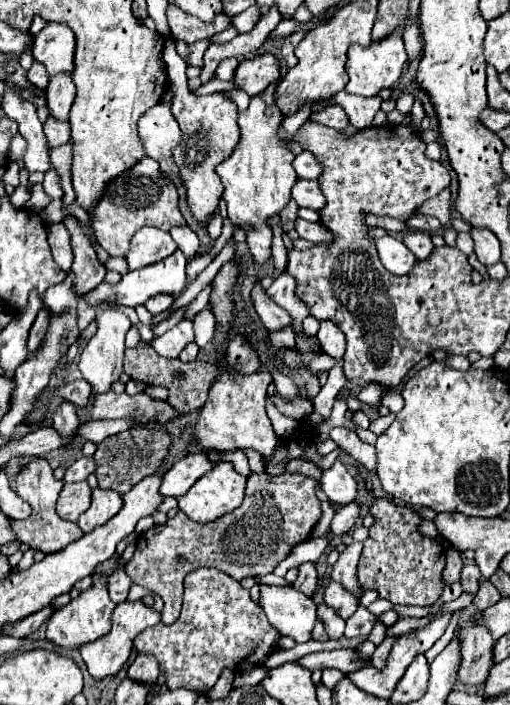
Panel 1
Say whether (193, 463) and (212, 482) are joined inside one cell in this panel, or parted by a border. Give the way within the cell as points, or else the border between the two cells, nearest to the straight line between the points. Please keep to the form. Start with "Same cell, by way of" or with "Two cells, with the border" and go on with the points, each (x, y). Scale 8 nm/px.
Two cells, with the border (175, 500), (178, 496), (186, 494), (196, 480), (210, 472), (214, 467), (214, 463)

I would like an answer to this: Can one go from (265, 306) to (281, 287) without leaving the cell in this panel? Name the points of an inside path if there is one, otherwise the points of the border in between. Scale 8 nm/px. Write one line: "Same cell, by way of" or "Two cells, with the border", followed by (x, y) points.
Two cells, with the border (266, 290), (272, 297), (272, 300), (290, 314), (293, 318), (293, 324)

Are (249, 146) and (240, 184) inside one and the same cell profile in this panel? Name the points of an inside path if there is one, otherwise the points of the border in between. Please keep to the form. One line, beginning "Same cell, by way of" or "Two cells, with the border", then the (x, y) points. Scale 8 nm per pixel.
Same cell, by way of (242, 165)

